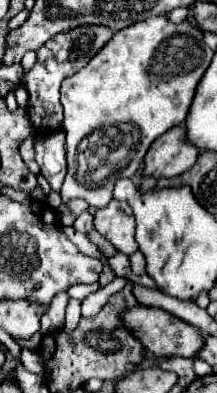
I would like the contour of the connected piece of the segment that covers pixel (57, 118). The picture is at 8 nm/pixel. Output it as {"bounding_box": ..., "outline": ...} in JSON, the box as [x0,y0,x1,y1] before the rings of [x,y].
{"bounding_box":[25,25,113,135],"outline":[[[79,25],[71,31],[57,33],[53,39],[49,39],[39,51],[37,61],[33,69],[25,75],[25,87],[29,91],[29,103],[27,103],[27,115],[37,129],[35,133],[41,135],[51,129],[59,129],[63,123],[63,109],[59,103],[59,89],[65,77],[77,73],[81,67],[85,67],[93,55],[113,37],[113,31],[103,25]]]}

